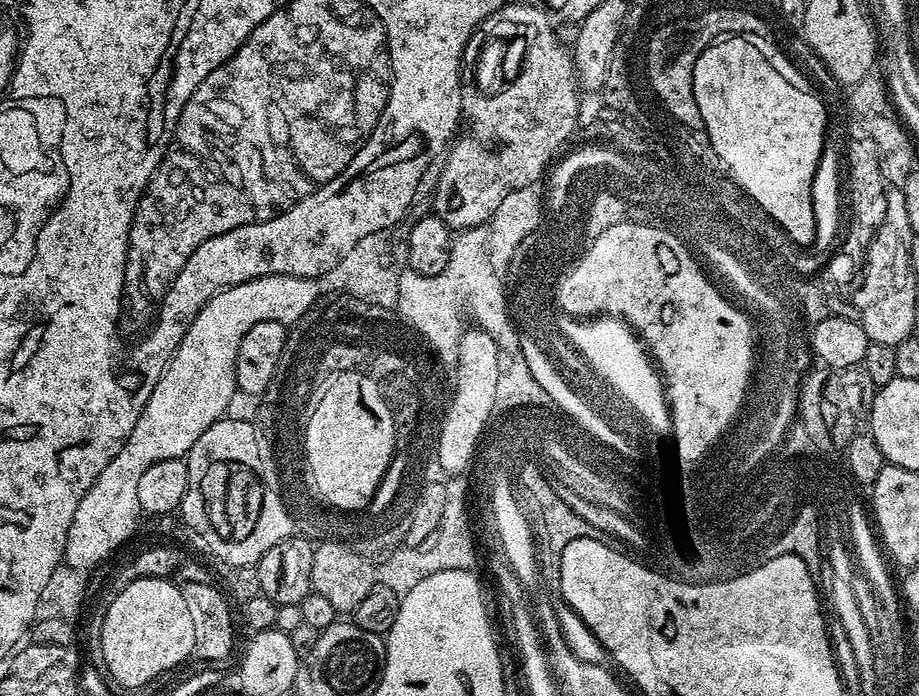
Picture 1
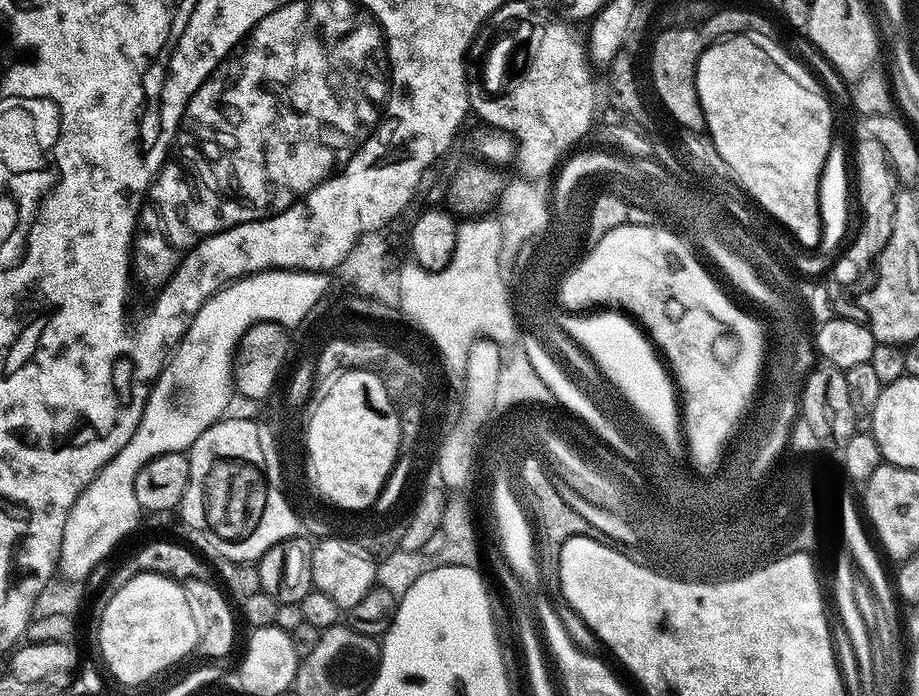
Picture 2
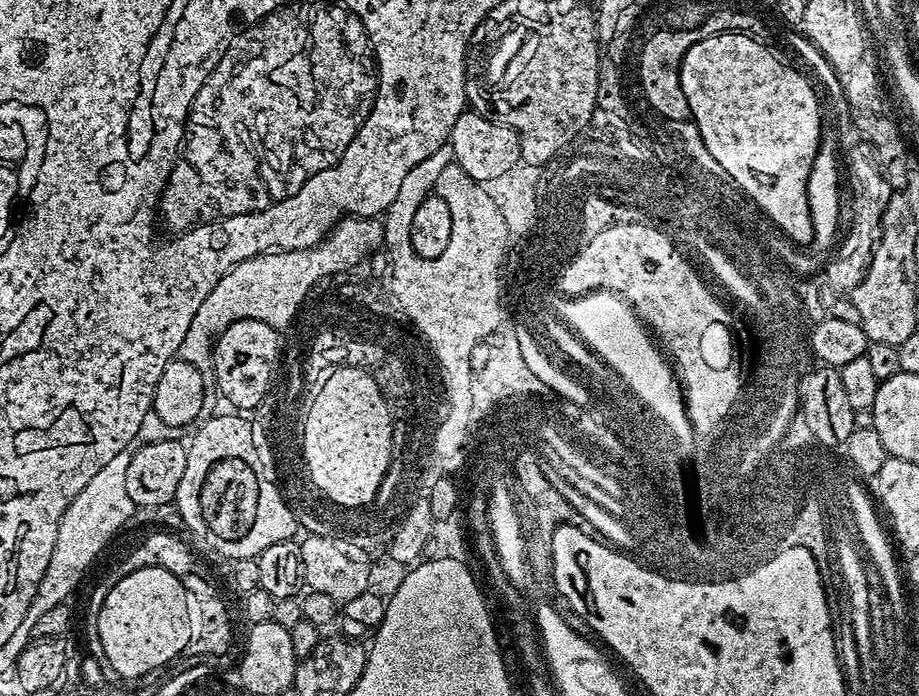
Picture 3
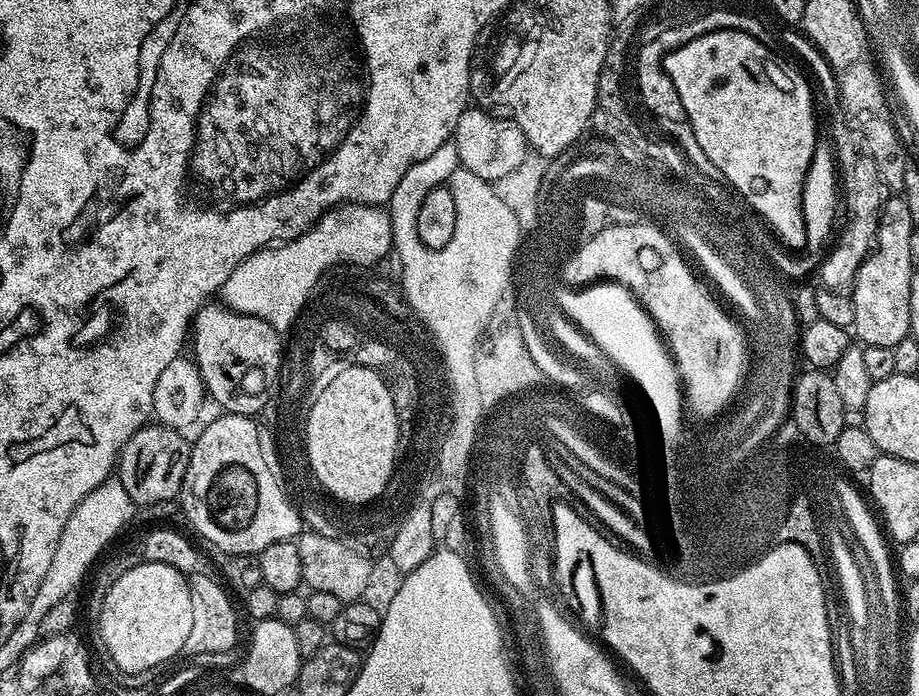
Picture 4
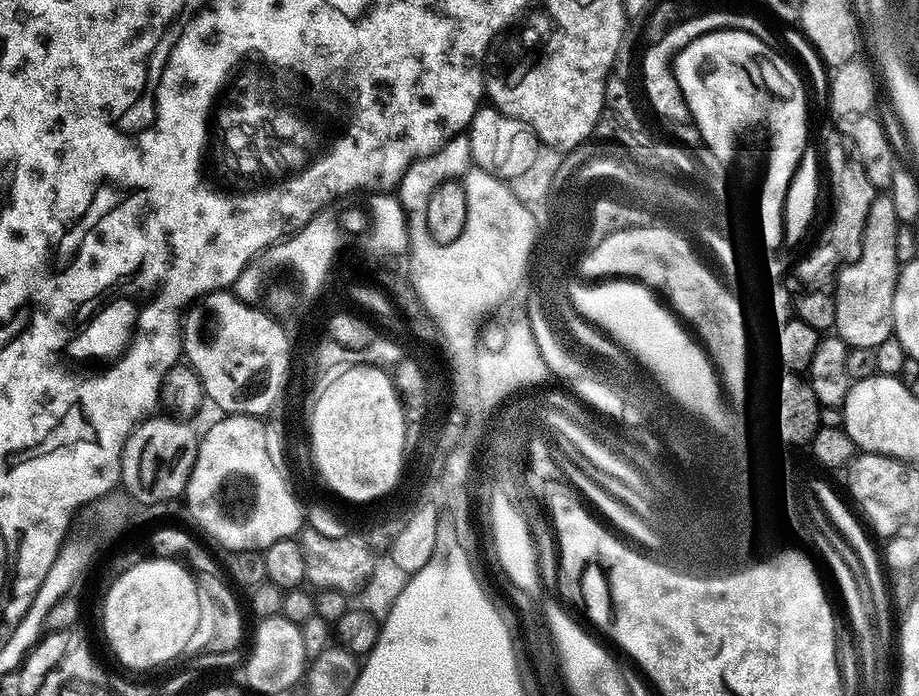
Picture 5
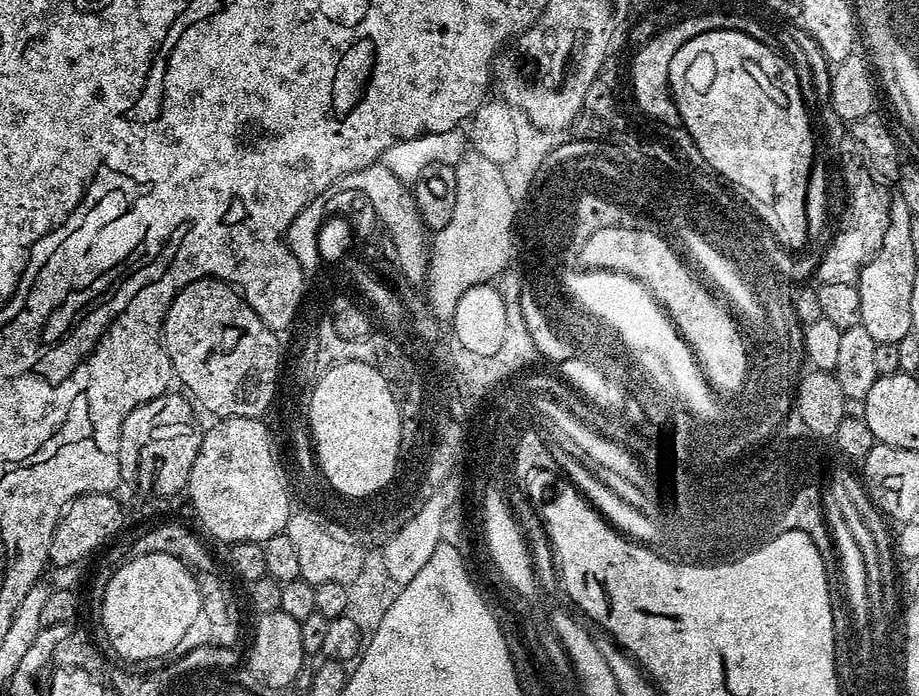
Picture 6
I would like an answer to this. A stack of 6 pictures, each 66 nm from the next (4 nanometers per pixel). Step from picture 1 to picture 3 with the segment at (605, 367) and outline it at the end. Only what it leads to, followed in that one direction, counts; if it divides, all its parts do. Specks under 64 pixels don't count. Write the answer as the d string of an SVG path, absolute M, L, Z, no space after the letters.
M614 292L593 294L584 301L564 303L562 315L567 317L568 321L573 320L572 332L589 349L593 348L630 390L640 393L640 396L647 400L660 416L663 416L668 425L671 425L672 431L677 435L687 434L688 427L692 424L688 420L688 409L677 377L669 361L662 355L661 349L654 343L653 337L646 331L640 317L632 311L624 299Z

